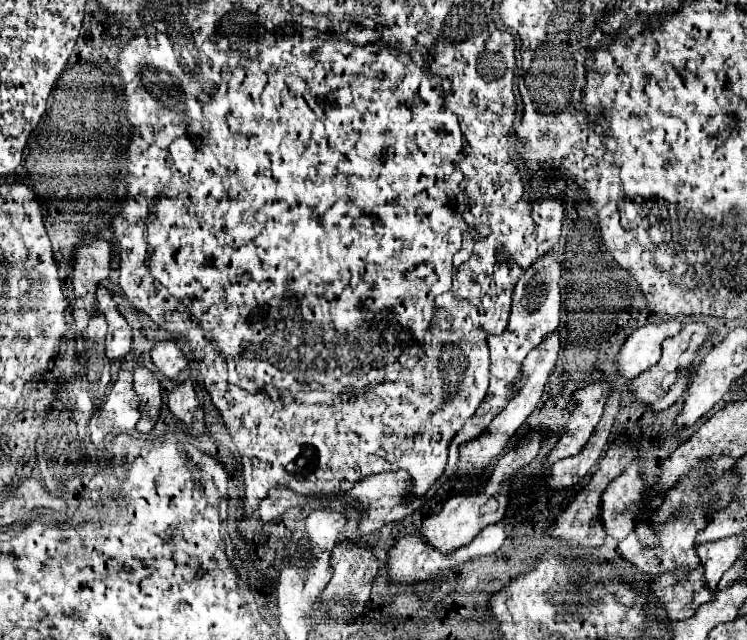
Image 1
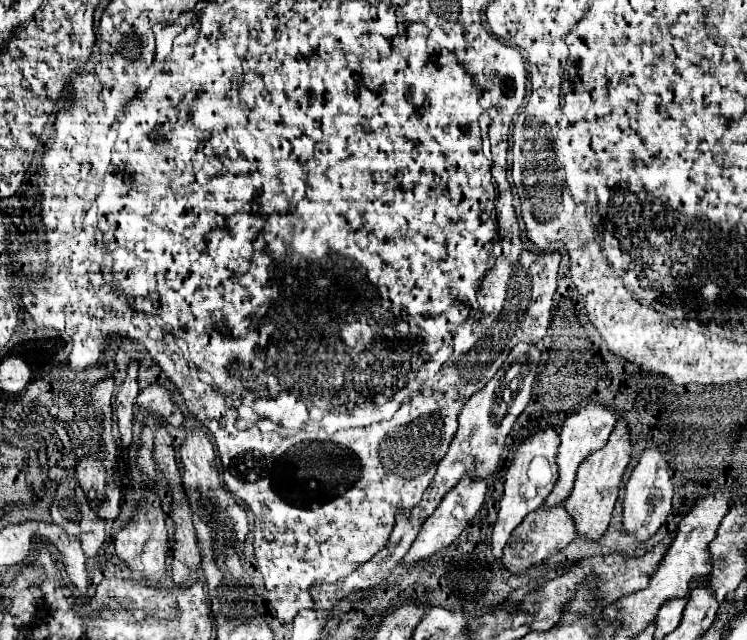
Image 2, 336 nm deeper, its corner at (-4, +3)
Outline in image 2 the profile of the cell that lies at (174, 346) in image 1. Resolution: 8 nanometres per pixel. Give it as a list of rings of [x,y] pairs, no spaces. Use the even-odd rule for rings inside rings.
[[[153,382],[139,392],[137,406],[147,412],[155,412],[155,414],[163,416],[165,422],[171,426],[183,424],[183,412],[179,410],[177,402],[173,400],[173,392],[165,386],[161,386],[159,382]]]

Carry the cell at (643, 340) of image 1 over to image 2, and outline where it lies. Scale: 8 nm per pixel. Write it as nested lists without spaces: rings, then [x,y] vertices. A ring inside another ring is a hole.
[[[591,402],[591,404],[583,406],[583,408],[579,408],[575,414],[571,414],[563,422],[563,428],[561,428],[561,434],[559,434],[561,436],[561,446],[559,446],[559,452],[557,452],[559,480],[557,480],[553,492],[545,500],[547,506],[559,504],[571,494],[571,486],[575,482],[575,470],[577,470],[579,462],[583,462],[583,458],[587,458],[587,454],[591,454],[593,450],[599,450],[607,442],[613,426],[617,422],[615,414],[617,414],[615,406],[607,406],[607,404],[601,404],[601,402]]]

